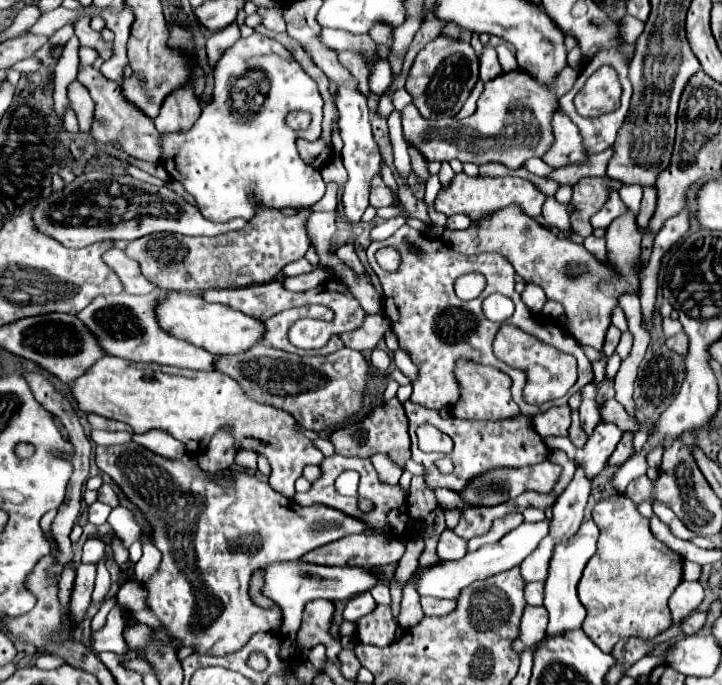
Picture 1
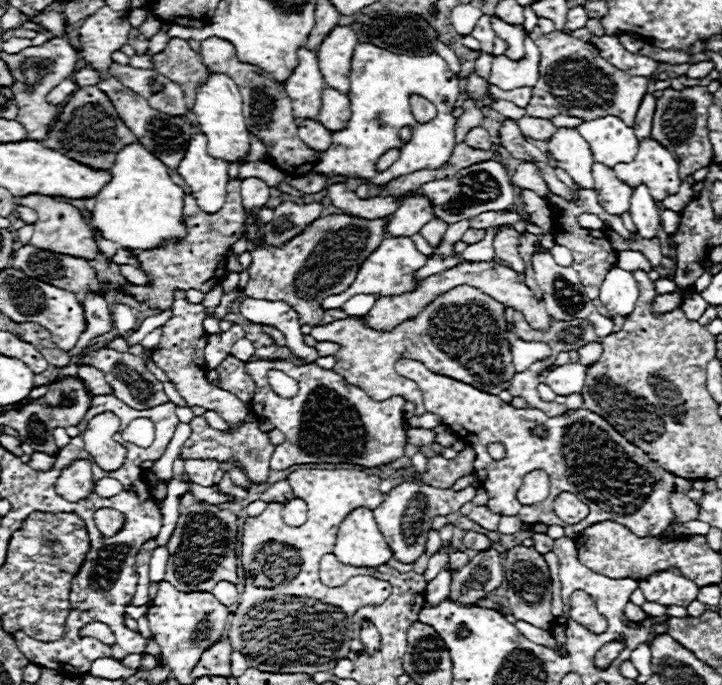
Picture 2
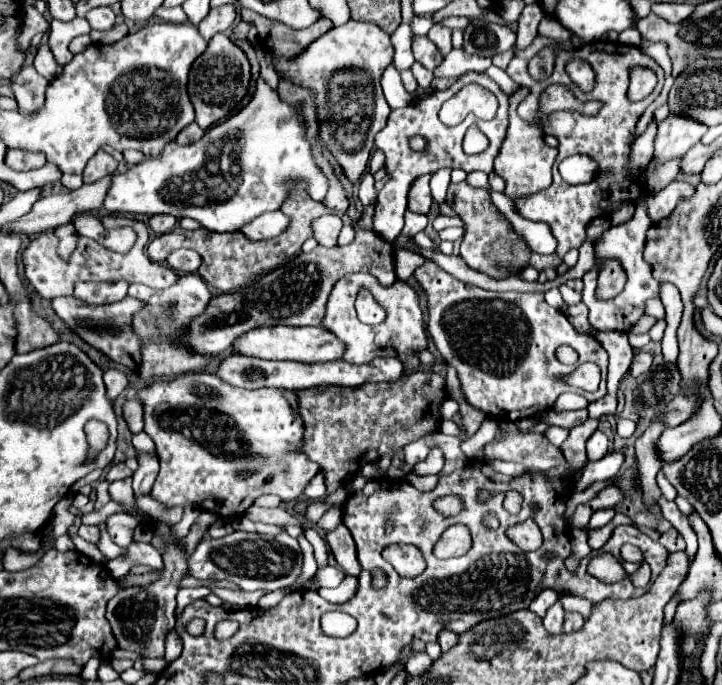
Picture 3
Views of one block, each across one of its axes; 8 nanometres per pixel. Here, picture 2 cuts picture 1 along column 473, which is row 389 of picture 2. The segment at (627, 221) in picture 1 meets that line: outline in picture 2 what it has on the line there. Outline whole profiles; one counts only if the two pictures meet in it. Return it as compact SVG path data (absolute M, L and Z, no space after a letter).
M226 356L218 364L216 370L220 374L220 388L232 392L234 396L238 396L240 400L244 400L248 404L254 396L254 380L246 372L244 366L246 366L246 362L242 362L234 356Z

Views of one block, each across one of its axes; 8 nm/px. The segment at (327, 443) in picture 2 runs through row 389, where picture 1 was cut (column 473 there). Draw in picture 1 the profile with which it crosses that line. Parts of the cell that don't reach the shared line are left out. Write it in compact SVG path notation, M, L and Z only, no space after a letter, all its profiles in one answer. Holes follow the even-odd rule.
M402 226L400 230L396 230L390 238L386 238L382 242L372 242L368 246L366 254L368 254L368 262L370 262L372 270L376 272L378 280L382 284L384 316L390 320L392 332L396 334L400 348L406 350L410 360L418 366L418 379L412 384L413 390L410 397L412 402L428 406L428 408L438 408L438 410L454 404L458 400L458 382L456 382L452 370L454 370L456 358L464 358L464 356L466 356L466 360L488 364L488 366L494 366L494 368L500 368L502 372L506 372L512 378L514 402L520 406L520 412L532 414L532 416L542 410L548 410L552 406L568 404L568 398L594 378L592 364L584 356L582 346L572 336L566 336L564 330L554 320L546 318L542 324L538 324L536 316L532 316L530 310L522 304L520 294L516 294L516 290L514 290L514 268L504 256L498 256L496 252L494 254L484 252L478 256L464 256L464 254L456 252L454 248L450 248L448 244L444 244L440 238L422 236L420 232L412 230L410 226ZM406 240L410 240L414 246L424 250L424 256L412 254L406 246ZM382 246L392 246L400 254L400 266L396 272L386 272L378 266L374 254ZM464 272L482 272L488 280L484 292L470 302L464 302L454 294L454 280L458 276L462 276ZM492 292L500 292L500 294L514 300L516 310L514 310L510 322L518 322L518 328L524 328L524 332L530 332L530 336L534 336L536 340L542 340L542 344L550 344L550 346L554 346L566 354L572 354L576 358L578 378L570 388L570 394L566 394L560 400L552 400L552 402L546 402L540 406L528 404L524 400L522 388L524 388L526 374L522 370L502 364L502 360L498 360L492 352L494 332L498 332L500 324L486 320L482 314L482 300Z

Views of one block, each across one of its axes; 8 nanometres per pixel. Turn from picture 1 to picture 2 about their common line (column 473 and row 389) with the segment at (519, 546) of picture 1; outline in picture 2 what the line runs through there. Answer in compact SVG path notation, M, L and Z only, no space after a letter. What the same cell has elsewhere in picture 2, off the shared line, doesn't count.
M578 362L564 364L554 372L550 372L546 378L546 384L560 396L580 394L584 388L584 382L586 382L586 366Z

